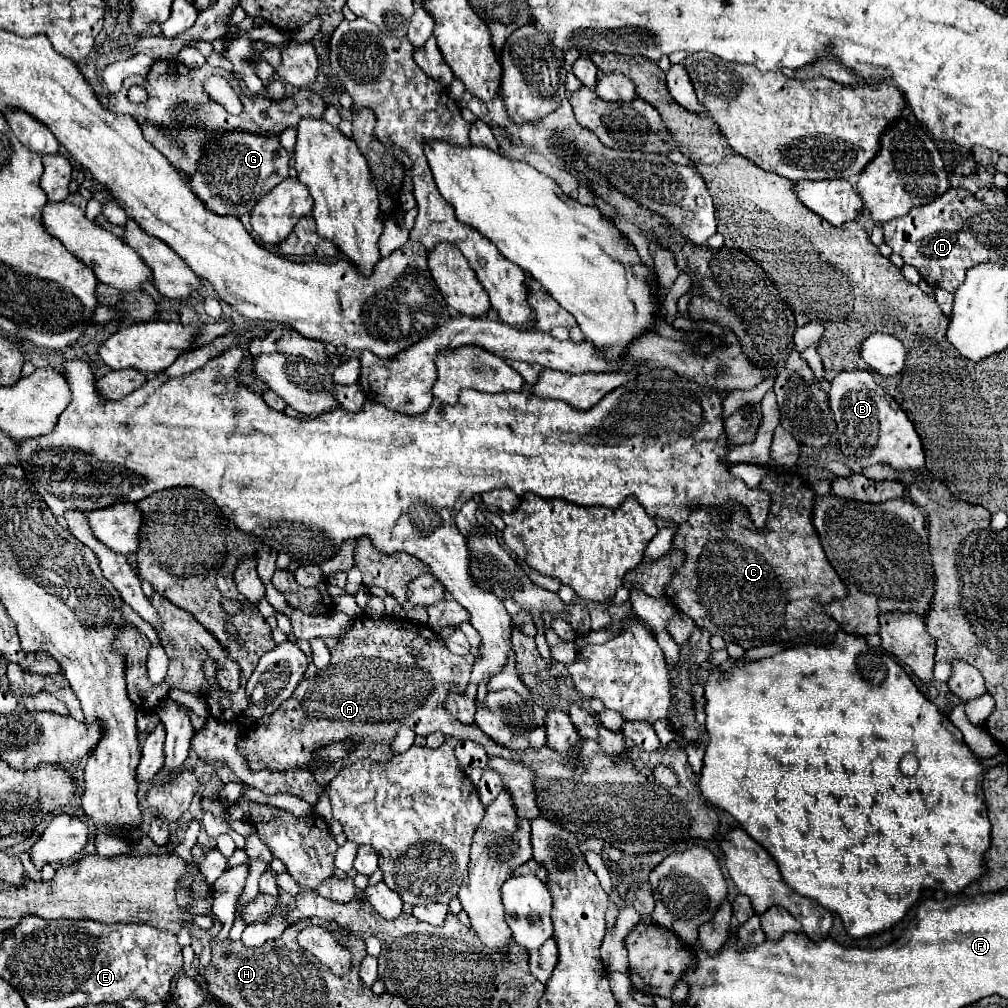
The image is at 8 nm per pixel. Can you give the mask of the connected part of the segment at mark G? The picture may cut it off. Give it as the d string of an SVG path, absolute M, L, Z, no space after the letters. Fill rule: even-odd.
M231 132L223 134L219 140L211 142L211 146L207 146L207 152L201 158L189 186L209 210L227 216L243 216L253 210L261 196L283 182L287 178L287 172L287 150L279 144L277 138Z

